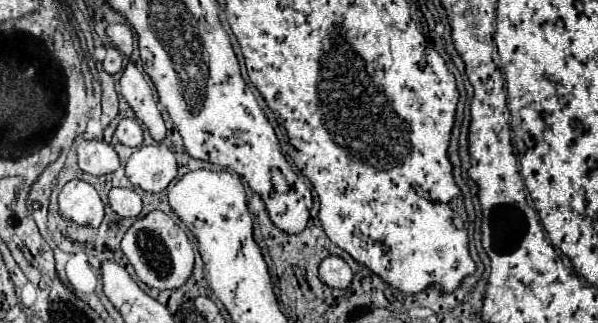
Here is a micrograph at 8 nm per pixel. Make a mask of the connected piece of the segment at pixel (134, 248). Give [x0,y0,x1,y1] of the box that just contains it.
[121,211,193,289]

